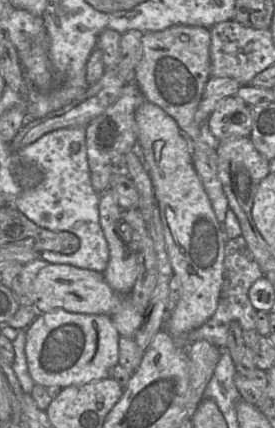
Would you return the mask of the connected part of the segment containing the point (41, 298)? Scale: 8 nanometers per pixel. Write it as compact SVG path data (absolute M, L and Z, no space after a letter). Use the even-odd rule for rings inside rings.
M38 257L23 266L18 278L21 288L40 314L63 309L72 313L108 315L119 335L126 338L133 338L143 323L143 314L134 308L130 295L118 295L106 282L103 272L52 264Z

